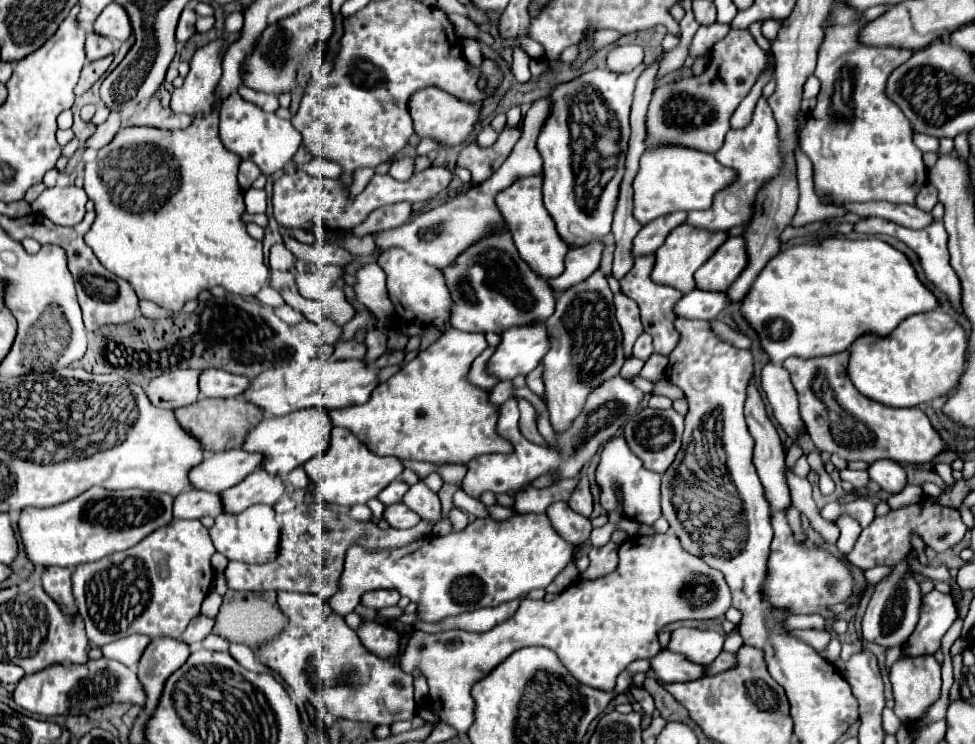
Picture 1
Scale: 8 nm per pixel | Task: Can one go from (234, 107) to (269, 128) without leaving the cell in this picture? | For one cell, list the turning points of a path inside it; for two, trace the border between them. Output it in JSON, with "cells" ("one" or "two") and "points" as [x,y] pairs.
{"cells":"one","points":[[250,110],[266,134]]}

